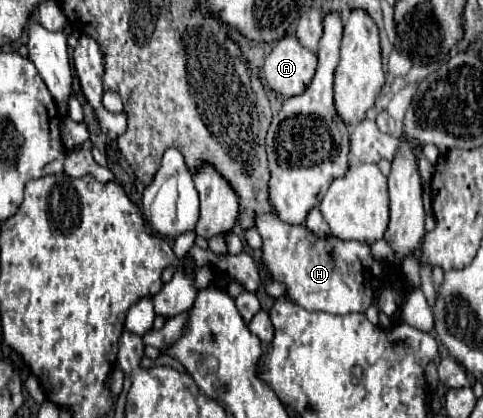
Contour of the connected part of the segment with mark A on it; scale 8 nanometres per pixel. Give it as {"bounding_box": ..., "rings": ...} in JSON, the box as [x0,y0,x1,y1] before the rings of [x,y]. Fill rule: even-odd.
{"bounding_box":[264,35,318,97],"rings":[[[296,35],[280,39],[264,61],[266,83],[282,97],[300,95],[312,81],[318,57],[302,47]]]}

